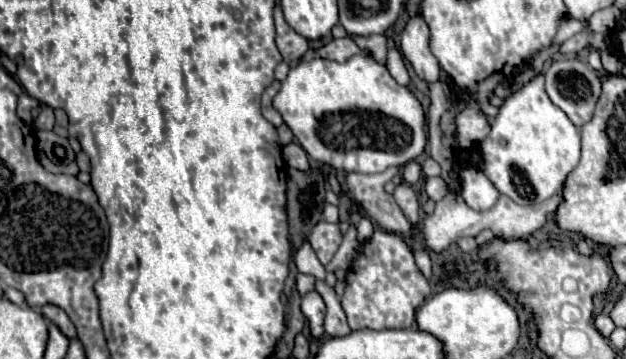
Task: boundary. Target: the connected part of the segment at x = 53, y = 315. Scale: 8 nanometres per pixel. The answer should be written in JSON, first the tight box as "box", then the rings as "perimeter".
{"box":[41,304,77,340],"perimeter":[[[47,304],[47,306],[41,308],[41,314],[43,314],[49,322],[53,322],[69,340],[77,336],[77,330],[75,330],[73,322],[69,320],[69,316],[67,316],[61,308],[57,308],[57,306],[53,306],[53,304]]]}

